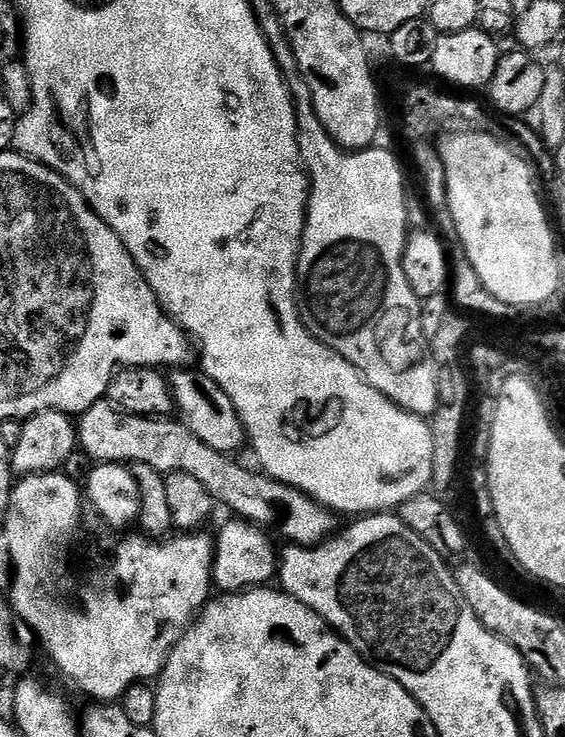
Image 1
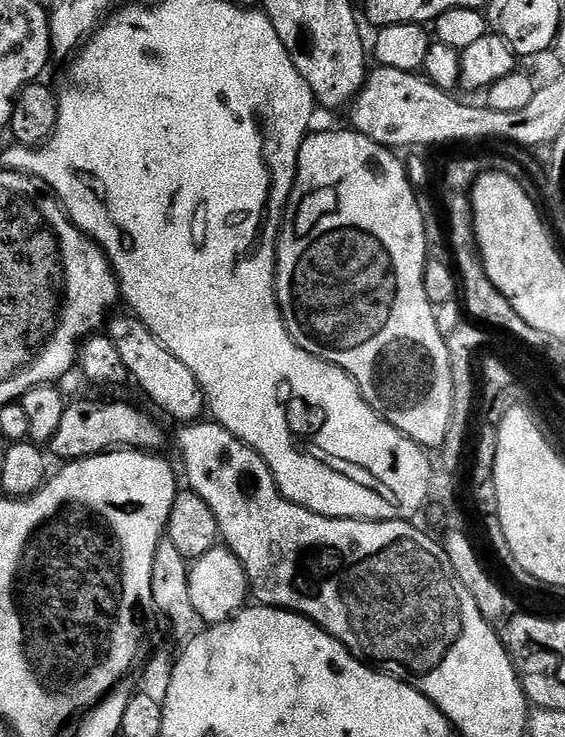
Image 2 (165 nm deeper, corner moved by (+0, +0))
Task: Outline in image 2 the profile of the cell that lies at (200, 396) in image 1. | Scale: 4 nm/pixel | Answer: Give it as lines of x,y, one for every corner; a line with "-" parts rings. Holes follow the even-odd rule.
131,314
115,316
107,321
106,336
118,348
118,355
126,366
131,383
136,383
170,419
180,420
176,422
181,425
199,421
203,417
200,415
205,415
206,401
194,374
190,374
188,367
178,362
178,358
174,358
174,354
170,354
170,350
166,350
162,342
146,330
142,321

